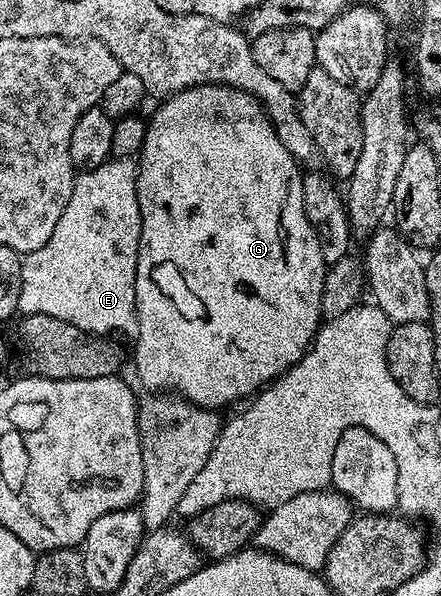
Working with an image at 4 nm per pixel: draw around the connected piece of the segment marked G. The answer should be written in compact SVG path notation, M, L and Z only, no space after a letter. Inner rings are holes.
M198 85L190 89L180 90L172 97L165 98L162 105L154 114L149 114L146 122L146 134L142 149L138 152L136 164L138 166L138 182L136 183L136 195L140 203L140 243L138 244L138 262L136 263L136 311L138 312L138 328L136 338L138 342L134 345L134 365L138 368L138 377L146 391L173 391L177 396L185 397L193 405L211 411L221 410L221 405L230 405L241 397L250 399L255 396L263 387L271 384L275 379L282 376L296 364L307 349L310 348L315 333L320 328L322 316L322 292L324 291L324 279L328 268L324 255L320 255L320 239L316 239L316 231L312 223L308 223L308 215L304 215L304 191L302 190L302 173L299 162L294 160L287 147L284 147L274 126L267 117L266 110L258 100L255 100L249 93L239 89L231 88L228 85Z

